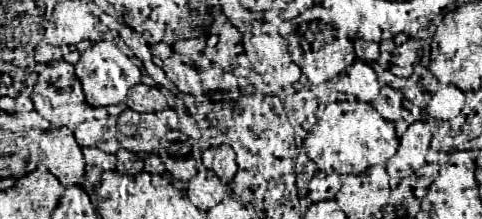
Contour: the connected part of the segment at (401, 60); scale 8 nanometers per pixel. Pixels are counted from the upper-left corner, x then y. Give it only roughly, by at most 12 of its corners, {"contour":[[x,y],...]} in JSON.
{"contour":[[409,38],[393,50],[393,64],[411,66],[419,42]]}

